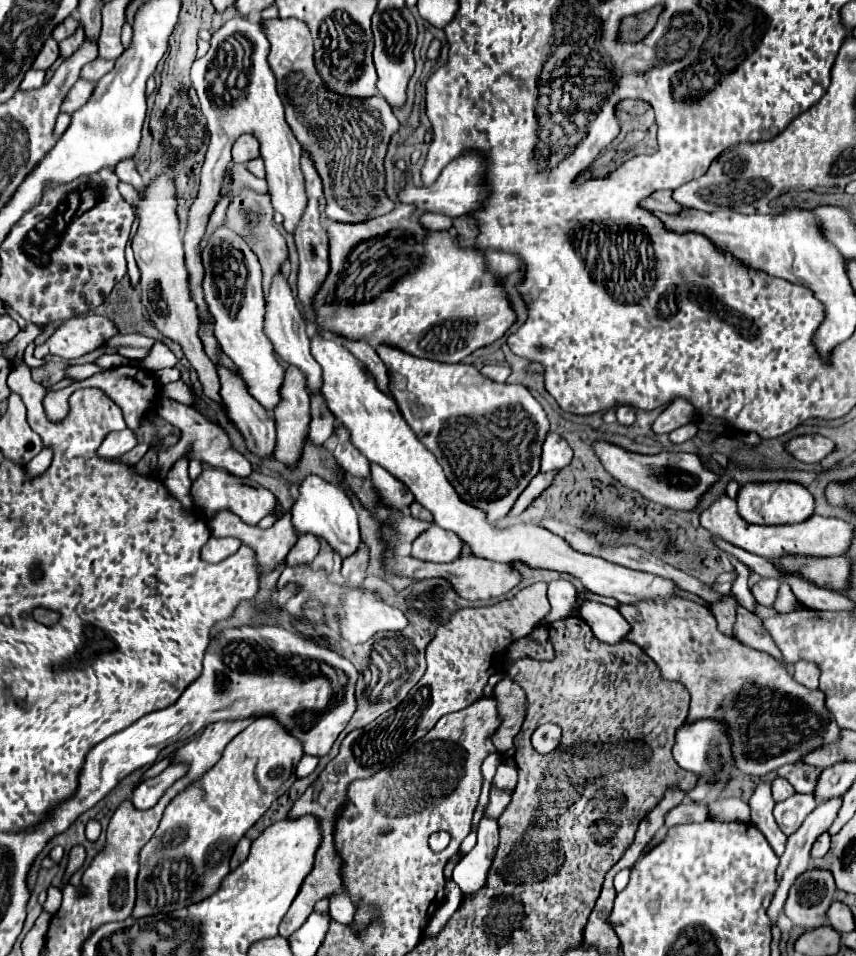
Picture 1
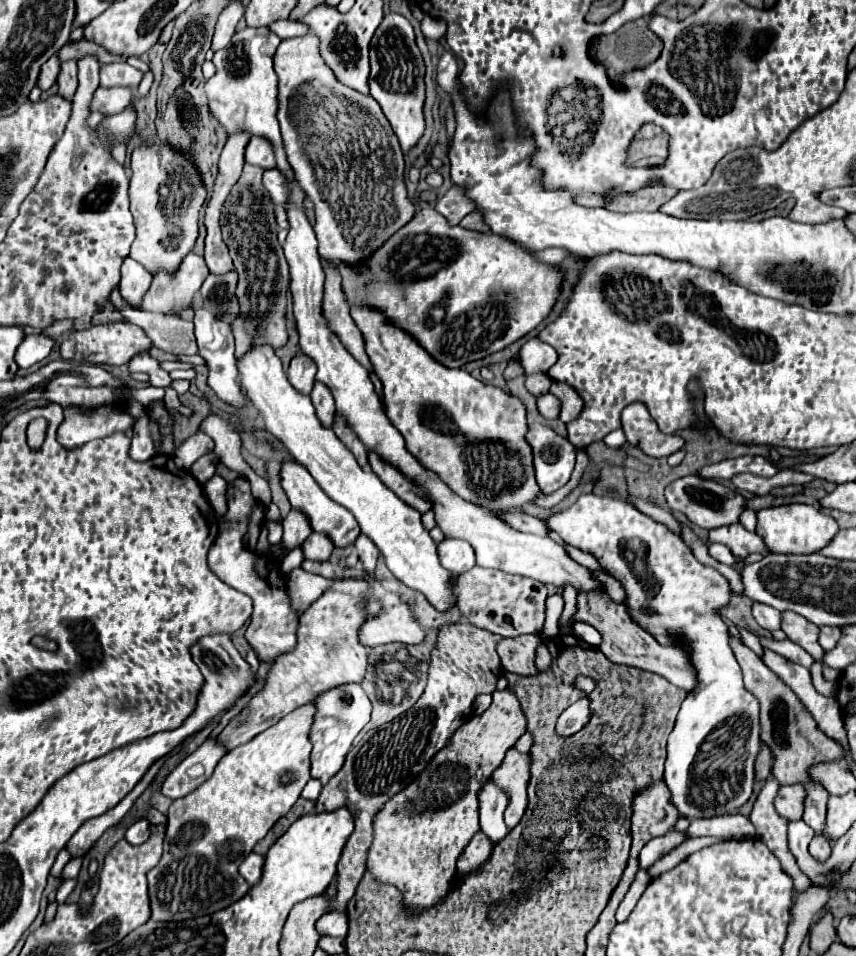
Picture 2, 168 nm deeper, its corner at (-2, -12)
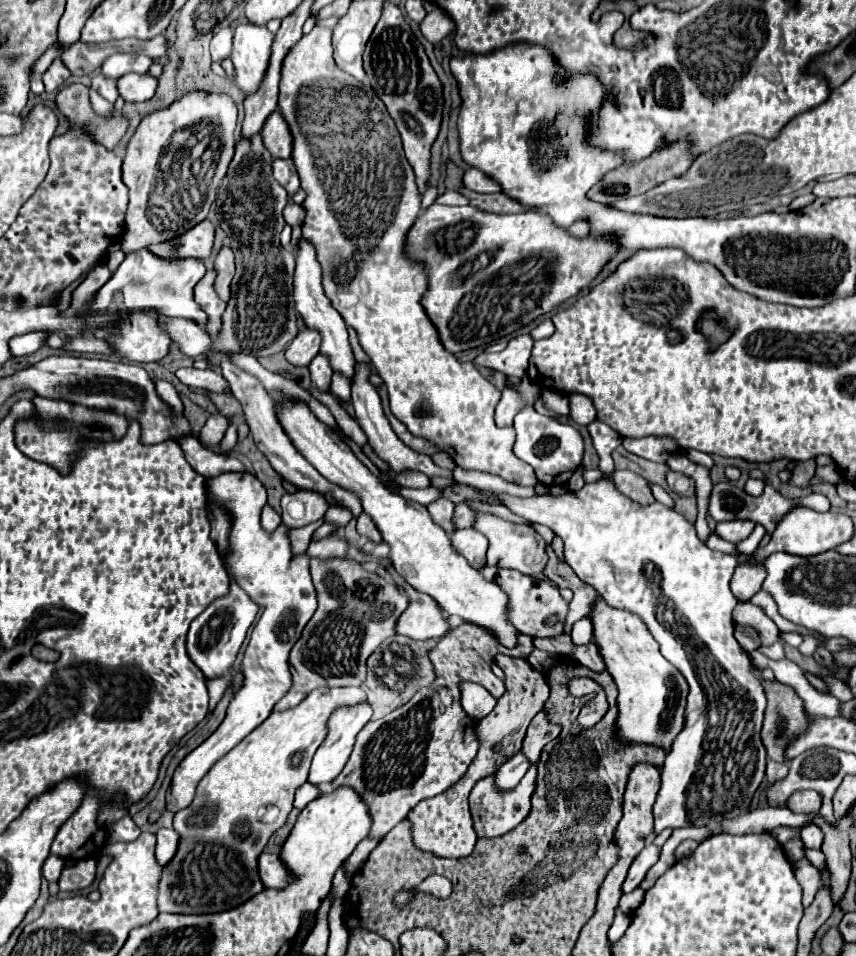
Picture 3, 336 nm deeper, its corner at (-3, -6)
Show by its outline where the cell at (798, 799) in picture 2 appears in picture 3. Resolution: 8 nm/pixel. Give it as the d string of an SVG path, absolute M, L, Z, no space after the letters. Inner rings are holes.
M808 790L808 792L794 792L790 800L786 800L786 808L792 812L804 812L804 814L816 814L820 810L822 798L818 792Z

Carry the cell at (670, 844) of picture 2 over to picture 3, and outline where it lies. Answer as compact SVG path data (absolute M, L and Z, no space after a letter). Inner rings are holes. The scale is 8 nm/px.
M648 844L638 856L636 860L632 862L630 870L628 870L628 876L622 884L622 892L632 892L636 886L640 886L640 882L644 880L646 872L650 870L650 866L654 866L658 862L658 856L660 856L660 846L656 844Z

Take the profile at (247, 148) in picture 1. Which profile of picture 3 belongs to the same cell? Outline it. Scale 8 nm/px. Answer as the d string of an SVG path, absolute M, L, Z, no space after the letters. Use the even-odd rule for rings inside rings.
M278 110L268 116L264 128L260 130L260 136L262 136L264 144L266 144L266 150L274 158L290 158L292 134L288 130L286 120L282 118L282 114Z

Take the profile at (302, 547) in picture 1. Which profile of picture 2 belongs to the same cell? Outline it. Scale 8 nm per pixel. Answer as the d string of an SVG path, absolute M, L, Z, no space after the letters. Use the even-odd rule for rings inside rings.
M313 532L305 542L303 542L303 552L305 558L313 558L313 560L329 560L331 552L333 552L333 542L329 540L327 534L319 534Z

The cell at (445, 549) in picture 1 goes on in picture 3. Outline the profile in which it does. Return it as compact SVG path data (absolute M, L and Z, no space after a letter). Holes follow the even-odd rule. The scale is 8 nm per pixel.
M474 528L466 530L456 530L452 536L452 546L458 554L462 554L472 568L482 568L486 564L486 550L488 550L488 540L476 532Z

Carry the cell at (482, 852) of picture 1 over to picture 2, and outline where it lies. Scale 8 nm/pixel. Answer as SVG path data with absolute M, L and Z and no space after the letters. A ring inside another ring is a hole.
M485 782L479 790L479 824L481 830L493 840L499 842L507 834L507 826L503 822L503 812L507 808L509 796L493 782Z

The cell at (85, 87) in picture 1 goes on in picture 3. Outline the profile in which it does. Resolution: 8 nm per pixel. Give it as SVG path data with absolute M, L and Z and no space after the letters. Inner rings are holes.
M126 74L116 80L116 88L124 102L144 102L154 96L158 80L150 74Z

